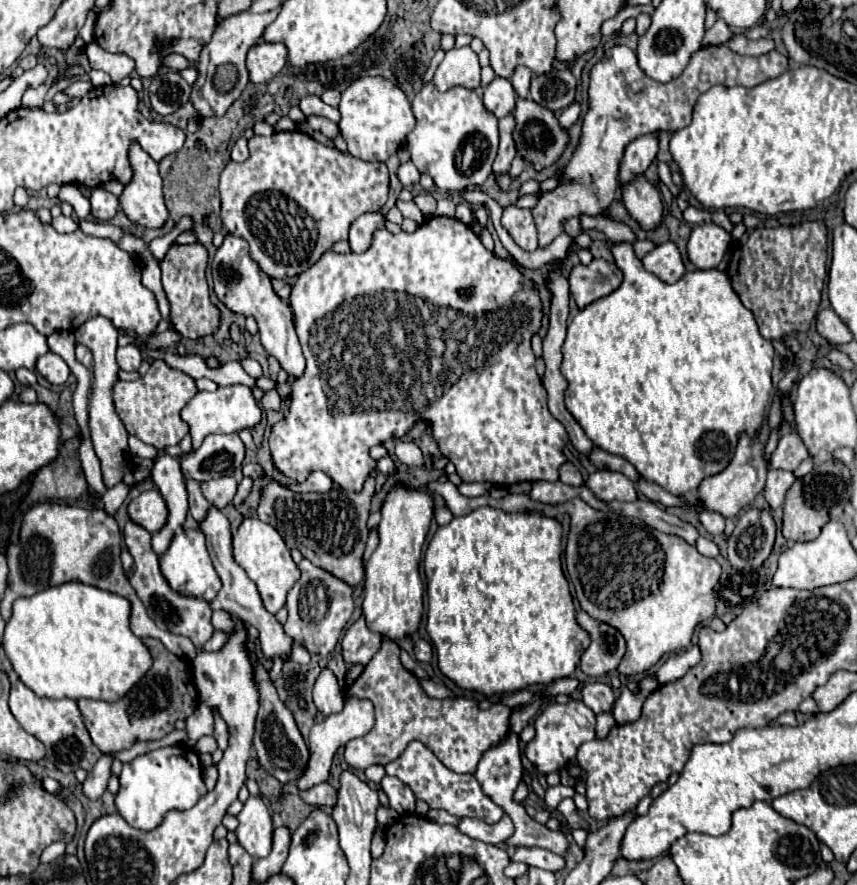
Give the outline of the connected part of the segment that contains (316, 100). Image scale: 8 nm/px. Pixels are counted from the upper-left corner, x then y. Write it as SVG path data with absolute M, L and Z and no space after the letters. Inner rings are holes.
M307 96L299 102L299 108L303 110L305 116L323 116L323 118L329 118L331 122L339 122L339 110L333 108L333 106L327 106L319 96Z

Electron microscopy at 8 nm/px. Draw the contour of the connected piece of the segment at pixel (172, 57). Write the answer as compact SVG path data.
M167 54L167 56L161 56L161 64L165 64L167 68L171 68L171 70L185 70L187 66L191 66L183 56L179 56L179 54Z

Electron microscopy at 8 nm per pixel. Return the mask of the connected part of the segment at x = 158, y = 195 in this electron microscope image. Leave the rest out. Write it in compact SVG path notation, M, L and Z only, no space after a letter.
M131 144L129 148L129 164L133 168L133 176L131 180L125 184L123 194L119 196L119 206L125 212L125 216L141 226L147 228L161 228L169 216L165 202L163 202L163 192L161 192L161 176L157 172L157 162L139 146L139 144Z

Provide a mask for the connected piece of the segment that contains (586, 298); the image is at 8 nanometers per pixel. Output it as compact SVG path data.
M593 260L589 266L575 266L571 270L569 286L579 308L611 294L623 282L623 272L605 260Z

